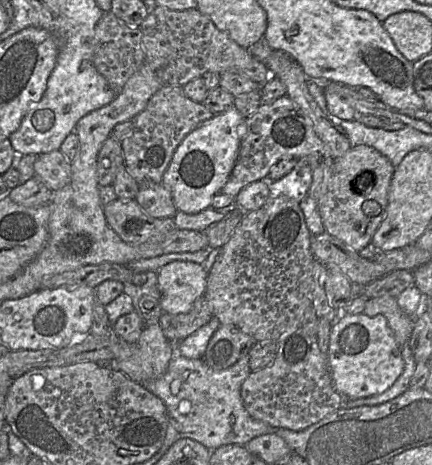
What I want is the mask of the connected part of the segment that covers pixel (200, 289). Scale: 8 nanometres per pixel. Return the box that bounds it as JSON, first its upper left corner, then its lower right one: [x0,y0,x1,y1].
[158,260,207,314]

